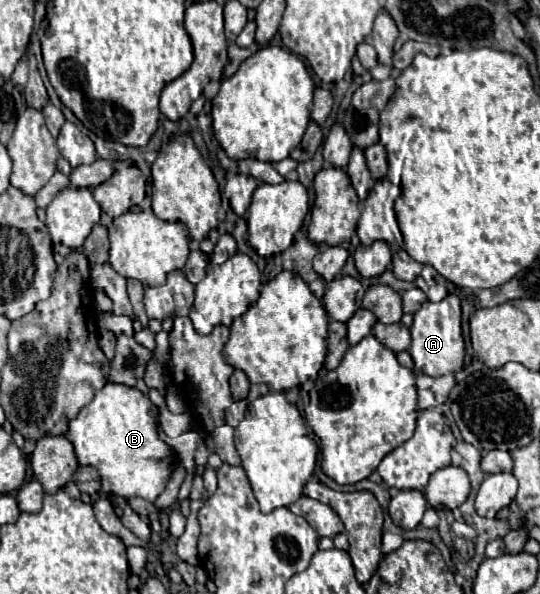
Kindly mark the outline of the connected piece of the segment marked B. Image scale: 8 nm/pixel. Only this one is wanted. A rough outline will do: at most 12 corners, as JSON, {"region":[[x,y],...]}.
{"region":[[107,383],[65,437],[103,493],[155,501],[177,461],[157,407]]}

